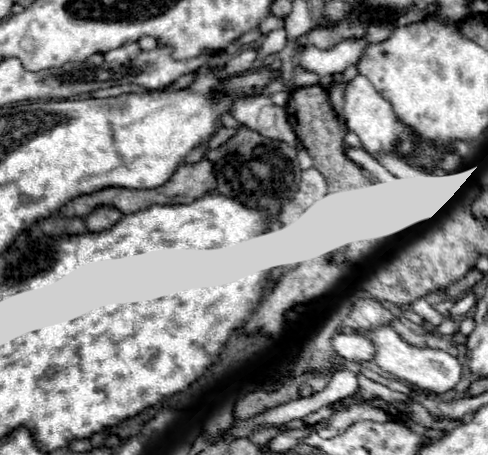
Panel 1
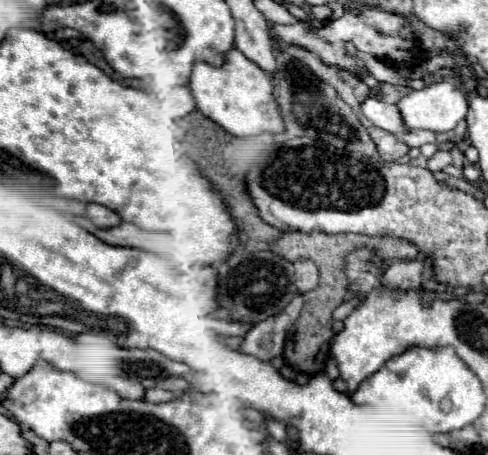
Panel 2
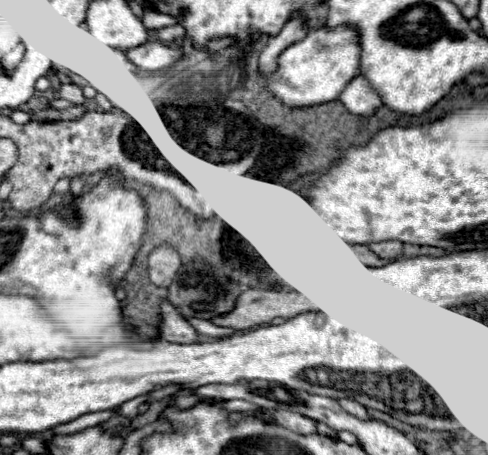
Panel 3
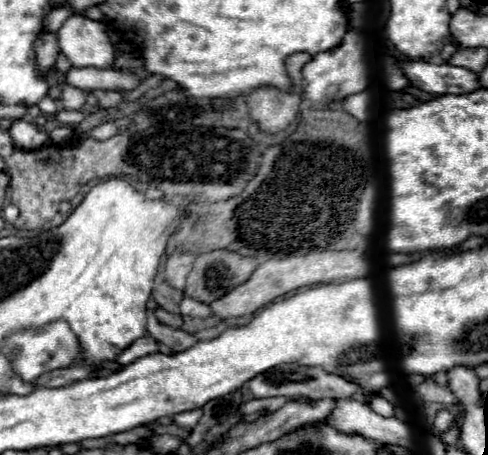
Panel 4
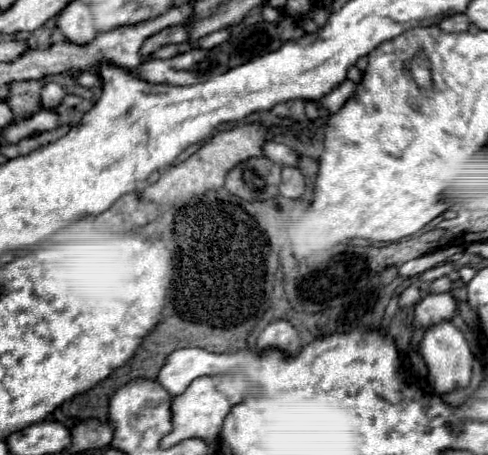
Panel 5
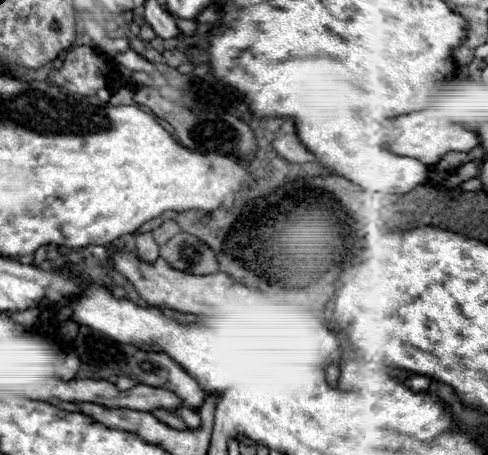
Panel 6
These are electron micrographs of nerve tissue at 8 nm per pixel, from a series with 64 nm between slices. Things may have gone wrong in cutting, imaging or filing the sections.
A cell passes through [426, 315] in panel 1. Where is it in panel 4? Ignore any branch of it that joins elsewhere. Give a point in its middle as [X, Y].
[73, 98]

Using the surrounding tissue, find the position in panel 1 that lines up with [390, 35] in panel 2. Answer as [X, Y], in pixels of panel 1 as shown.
[382, 431]

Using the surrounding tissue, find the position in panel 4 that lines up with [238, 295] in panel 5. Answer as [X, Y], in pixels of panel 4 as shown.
[308, 170]

